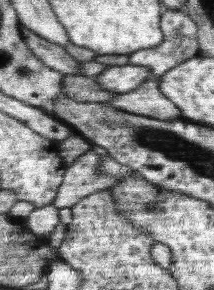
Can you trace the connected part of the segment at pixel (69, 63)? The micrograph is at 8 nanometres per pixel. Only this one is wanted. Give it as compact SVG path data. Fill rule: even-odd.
M21 26L20 29L25 46L29 47L33 55L35 55L37 59L40 59L45 66L61 72L64 76L81 75L81 68L79 68L80 63L65 52L65 47L55 45L55 43L37 36L32 30L24 26Z

